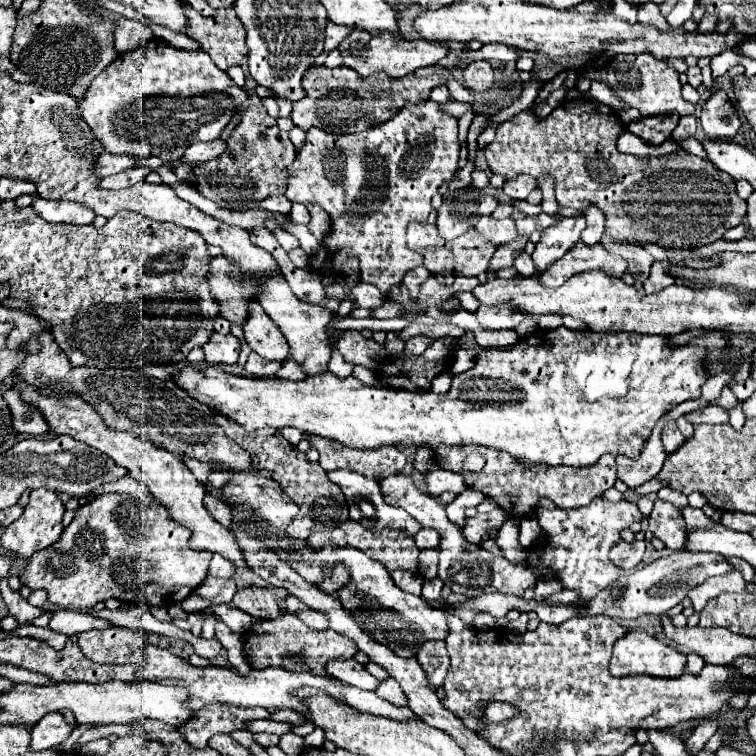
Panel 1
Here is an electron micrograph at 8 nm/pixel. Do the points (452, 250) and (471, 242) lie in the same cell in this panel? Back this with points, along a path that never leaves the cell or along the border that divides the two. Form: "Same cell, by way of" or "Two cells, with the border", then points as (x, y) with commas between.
Same cell, by way of (456, 245)

